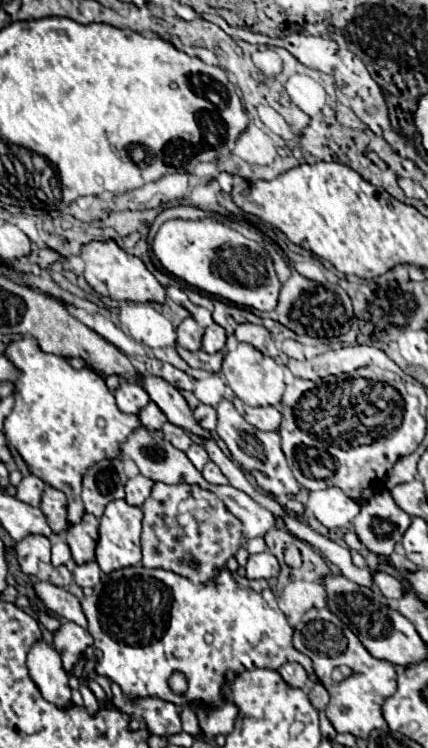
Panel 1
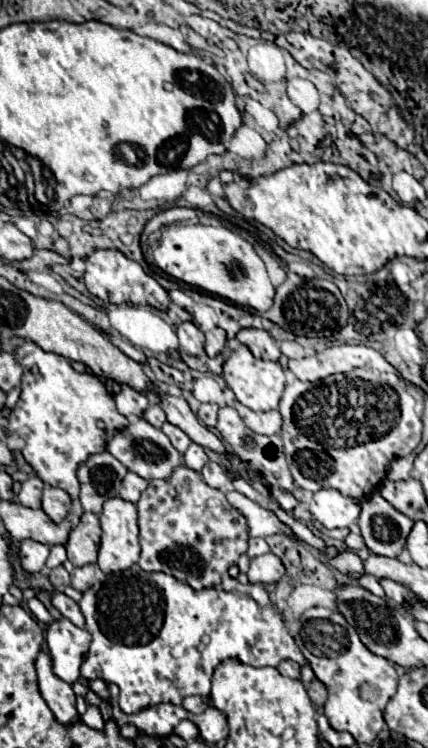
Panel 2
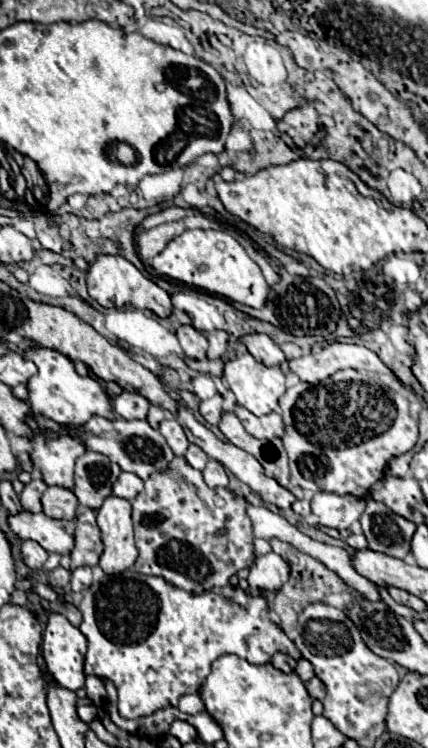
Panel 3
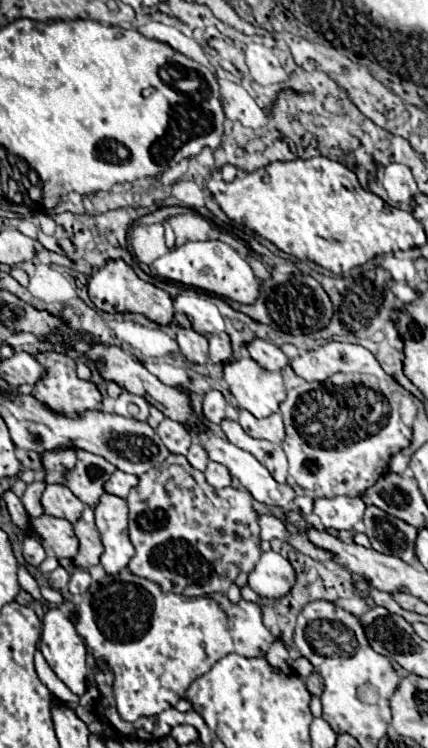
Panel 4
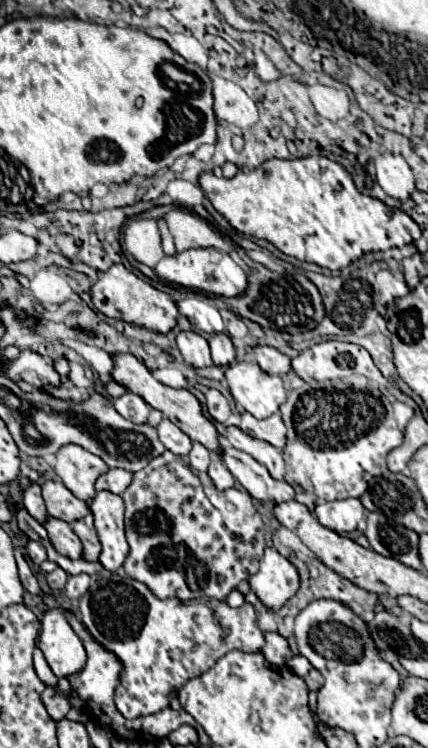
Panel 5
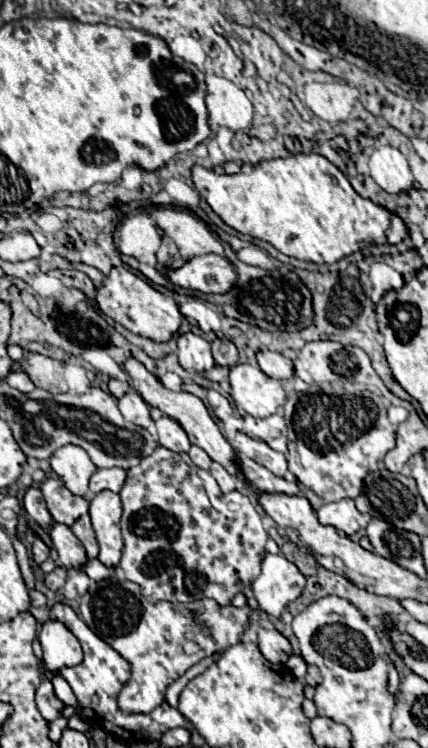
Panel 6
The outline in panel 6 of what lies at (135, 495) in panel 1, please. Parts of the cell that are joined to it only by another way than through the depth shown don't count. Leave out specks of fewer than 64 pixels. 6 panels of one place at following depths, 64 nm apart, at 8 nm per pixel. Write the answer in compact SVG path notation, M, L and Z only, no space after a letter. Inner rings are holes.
M122 468L96 470L94 476L90 478L90 492L92 494L98 494L100 490L120 492L120 488L124 488L124 480L126 480L126 472Z

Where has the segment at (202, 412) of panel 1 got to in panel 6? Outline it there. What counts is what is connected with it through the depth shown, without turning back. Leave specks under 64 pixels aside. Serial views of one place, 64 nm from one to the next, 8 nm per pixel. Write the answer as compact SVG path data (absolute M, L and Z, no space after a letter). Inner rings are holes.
M208 390L208 402L210 402L212 412L216 414L218 420L226 420L234 412L232 406L230 406L230 402L220 392L216 392L216 390Z

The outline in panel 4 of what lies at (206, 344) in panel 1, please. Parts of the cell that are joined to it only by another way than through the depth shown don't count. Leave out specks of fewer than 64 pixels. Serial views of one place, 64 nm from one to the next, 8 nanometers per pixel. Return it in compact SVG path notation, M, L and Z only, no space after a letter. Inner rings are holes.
M226 332L210 334L208 342L210 342L210 360L212 362L228 362L230 360L232 348L230 348L230 336Z

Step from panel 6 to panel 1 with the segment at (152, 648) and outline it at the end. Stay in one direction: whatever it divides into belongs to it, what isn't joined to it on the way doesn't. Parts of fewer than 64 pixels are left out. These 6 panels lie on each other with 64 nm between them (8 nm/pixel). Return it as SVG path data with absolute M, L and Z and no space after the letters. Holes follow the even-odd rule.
M142 564L122 568L102 574L102 582L82 600L82 610L88 618L88 630L94 634L94 648L102 652L96 672L108 676L112 682L118 682L130 698L160 696L176 706L196 702L208 708L220 708L226 704L220 688L224 688L236 672L246 672L248 668L278 670L286 662L298 662L308 674L314 672L312 660L294 650L294 628L290 626L286 614L278 608L276 596L270 590L264 594L240 586L228 568L222 568L220 574L206 584L192 584L192 580L184 576L176 576L174 572L162 568L144 568ZM176 670L180 670L188 680L184 696L176 696L168 688L168 678Z

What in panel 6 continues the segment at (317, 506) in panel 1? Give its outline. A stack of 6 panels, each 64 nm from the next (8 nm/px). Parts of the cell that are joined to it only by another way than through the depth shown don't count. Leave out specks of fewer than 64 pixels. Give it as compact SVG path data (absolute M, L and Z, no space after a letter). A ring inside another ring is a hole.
M350 498L340 500L340 502L324 502L316 514L318 514L320 524L334 526L336 530L340 530L348 536L360 530L358 520L362 514L358 512L354 500L350 500Z

